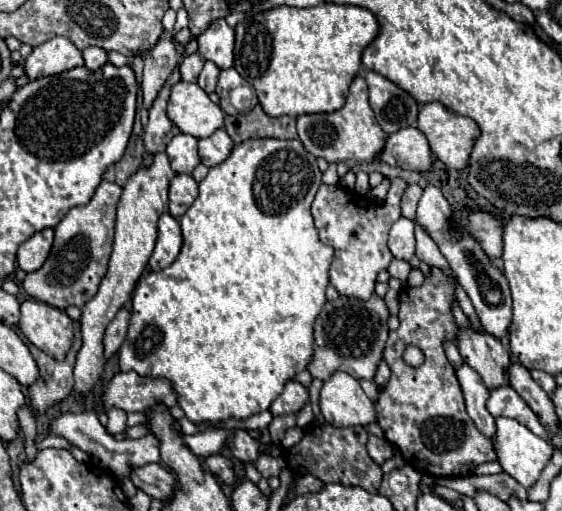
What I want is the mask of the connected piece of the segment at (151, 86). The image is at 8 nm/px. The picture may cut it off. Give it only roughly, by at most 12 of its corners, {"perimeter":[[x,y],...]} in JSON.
{"perimeter":[[170,33],[144,55],[142,105],[150,109],[178,63]]}

